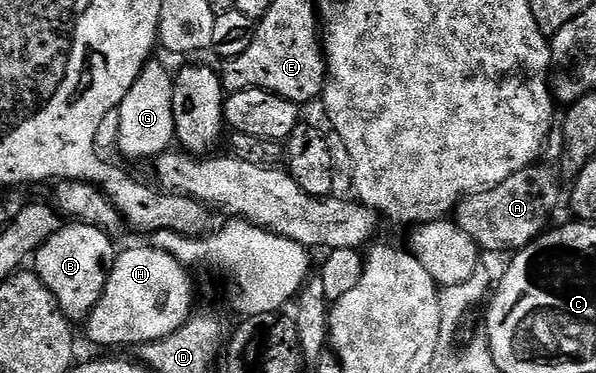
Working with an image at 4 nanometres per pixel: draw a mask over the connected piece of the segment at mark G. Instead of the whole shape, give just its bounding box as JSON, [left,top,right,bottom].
[116,59,175,159]

